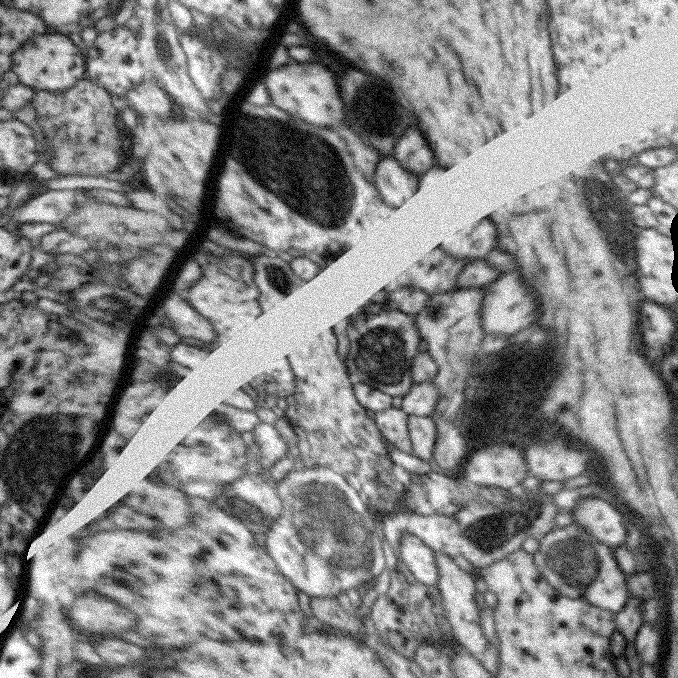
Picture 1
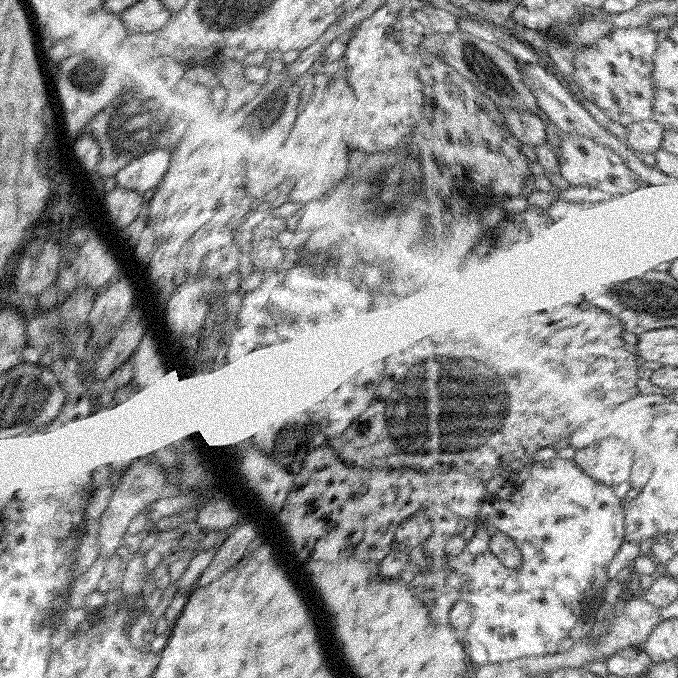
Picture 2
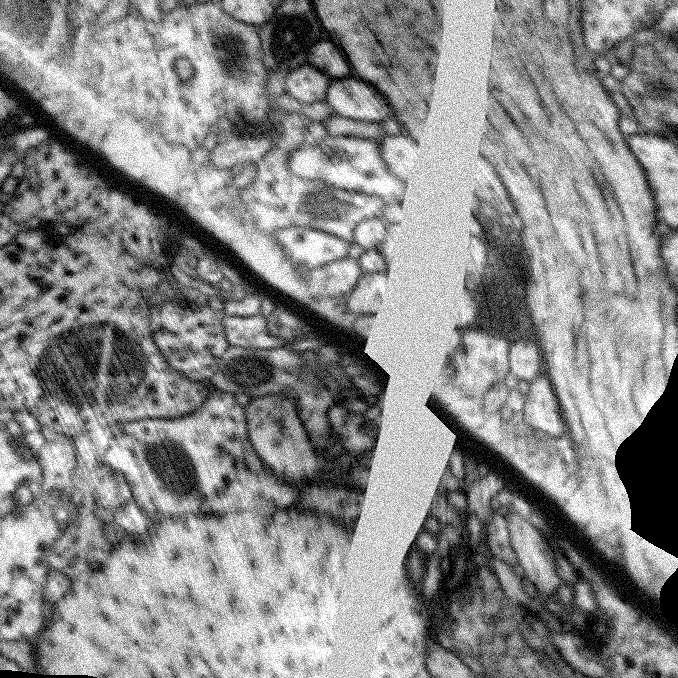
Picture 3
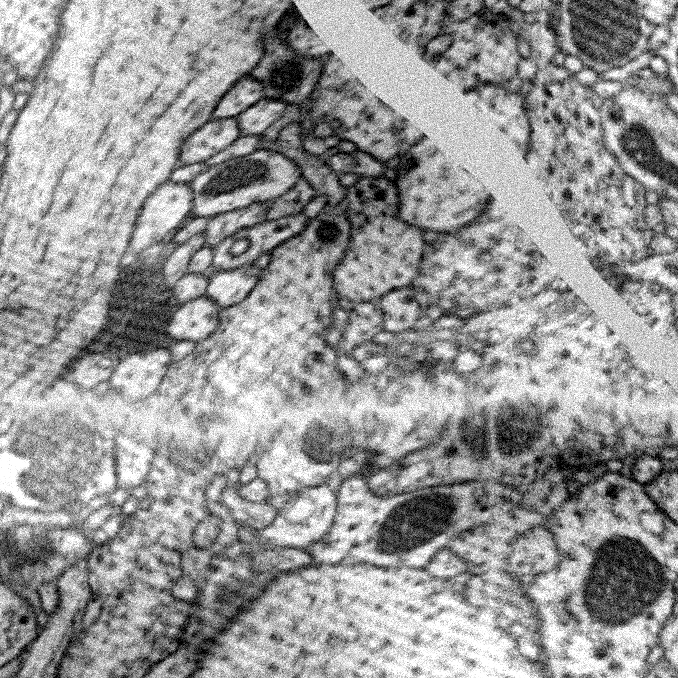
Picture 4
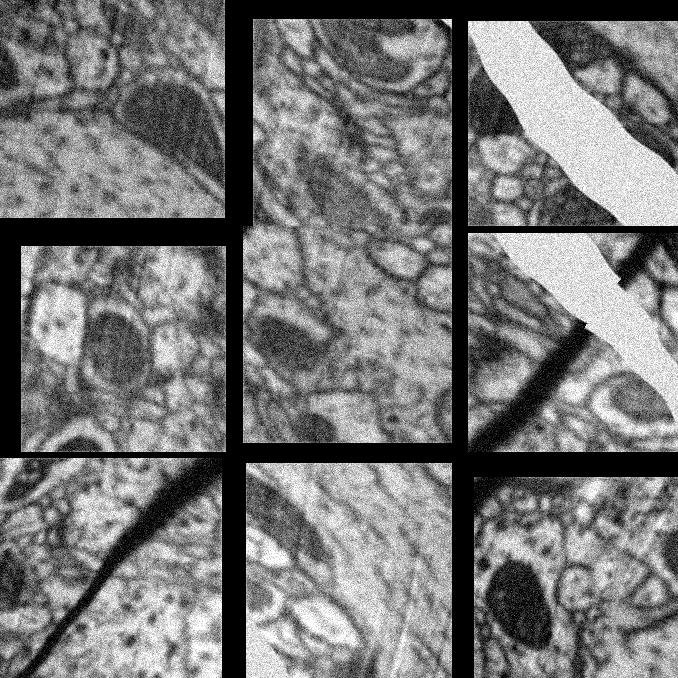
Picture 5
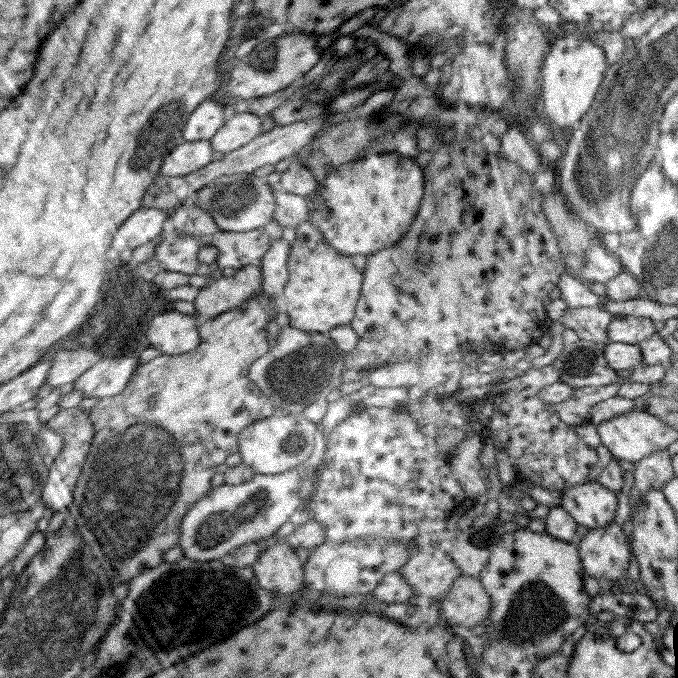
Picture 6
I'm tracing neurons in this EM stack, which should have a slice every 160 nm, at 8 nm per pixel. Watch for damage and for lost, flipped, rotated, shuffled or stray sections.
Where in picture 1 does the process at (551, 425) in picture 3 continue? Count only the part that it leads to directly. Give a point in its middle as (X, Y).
(597, 516)

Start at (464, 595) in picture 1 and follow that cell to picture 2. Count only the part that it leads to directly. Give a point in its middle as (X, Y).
(141, 487)

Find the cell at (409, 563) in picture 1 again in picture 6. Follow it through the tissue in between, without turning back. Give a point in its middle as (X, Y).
(57, 488)

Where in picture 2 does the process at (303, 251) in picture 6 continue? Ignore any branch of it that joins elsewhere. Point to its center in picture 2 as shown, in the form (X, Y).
(326, 123)

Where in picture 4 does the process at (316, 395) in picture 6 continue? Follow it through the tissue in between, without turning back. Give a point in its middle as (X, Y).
(364, 320)

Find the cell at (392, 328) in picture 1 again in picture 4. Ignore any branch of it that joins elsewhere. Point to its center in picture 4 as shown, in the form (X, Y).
(219, 227)

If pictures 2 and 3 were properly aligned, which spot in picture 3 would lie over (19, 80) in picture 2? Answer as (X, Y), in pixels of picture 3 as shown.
(544, 190)

